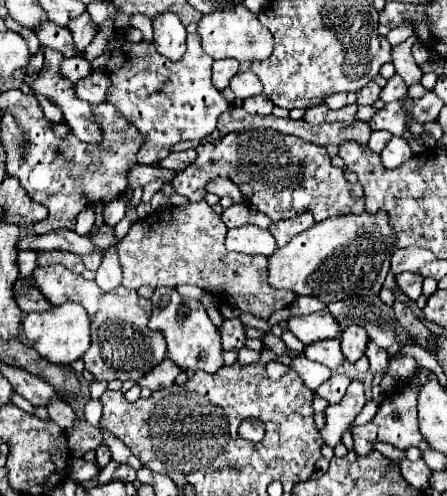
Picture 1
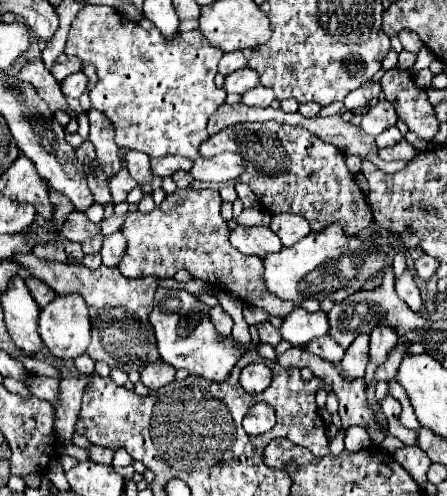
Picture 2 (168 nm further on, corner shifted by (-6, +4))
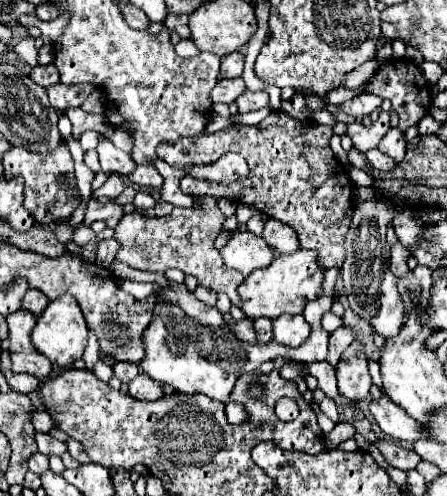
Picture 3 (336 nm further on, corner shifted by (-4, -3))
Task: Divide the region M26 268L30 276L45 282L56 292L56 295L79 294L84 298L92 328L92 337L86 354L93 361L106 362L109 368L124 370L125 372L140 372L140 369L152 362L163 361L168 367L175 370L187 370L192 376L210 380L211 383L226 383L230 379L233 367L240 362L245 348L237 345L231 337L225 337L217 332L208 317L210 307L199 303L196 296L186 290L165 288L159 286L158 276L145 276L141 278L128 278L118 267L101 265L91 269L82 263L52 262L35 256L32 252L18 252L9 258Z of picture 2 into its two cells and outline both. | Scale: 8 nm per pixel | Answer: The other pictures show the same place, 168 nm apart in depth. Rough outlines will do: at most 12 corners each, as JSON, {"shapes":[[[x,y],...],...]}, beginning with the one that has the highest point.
{"shapes":[[[9,260],[56,295],[84,298],[86,350],[109,368],[160,361],[148,319],[158,276],[118,267]],[[158,286],[160,361],[226,383],[245,348],[186,290]]]}

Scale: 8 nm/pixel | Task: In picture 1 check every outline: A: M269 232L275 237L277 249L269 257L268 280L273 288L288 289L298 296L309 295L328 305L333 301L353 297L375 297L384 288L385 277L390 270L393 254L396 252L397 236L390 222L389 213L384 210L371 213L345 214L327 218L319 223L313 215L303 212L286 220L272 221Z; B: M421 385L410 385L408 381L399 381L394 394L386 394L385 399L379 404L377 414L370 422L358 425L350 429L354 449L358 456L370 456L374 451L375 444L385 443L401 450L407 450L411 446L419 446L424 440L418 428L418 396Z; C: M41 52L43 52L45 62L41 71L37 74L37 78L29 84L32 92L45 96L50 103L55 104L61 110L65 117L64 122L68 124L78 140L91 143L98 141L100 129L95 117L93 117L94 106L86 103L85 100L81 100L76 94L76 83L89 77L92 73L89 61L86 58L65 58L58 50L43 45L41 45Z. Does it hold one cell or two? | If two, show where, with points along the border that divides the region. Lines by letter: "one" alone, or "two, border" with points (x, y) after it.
A: two, border (316, 223), (307, 230), (297, 233), (278, 248)
B: one
C: two, border (65, 58), (60, 64), (59, 69), (75, 83)

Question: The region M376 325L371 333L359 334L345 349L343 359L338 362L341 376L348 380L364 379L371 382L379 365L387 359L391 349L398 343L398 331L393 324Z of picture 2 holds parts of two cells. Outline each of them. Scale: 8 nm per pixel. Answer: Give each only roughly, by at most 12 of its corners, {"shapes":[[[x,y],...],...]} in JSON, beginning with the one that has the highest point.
{"shapes":[[[385,323],[372,328],[370,361],[364,381],[374,373],[398,343],[398,331]],[[359,334],[338,362],[341,376],[364,379],[370,337]]]}

